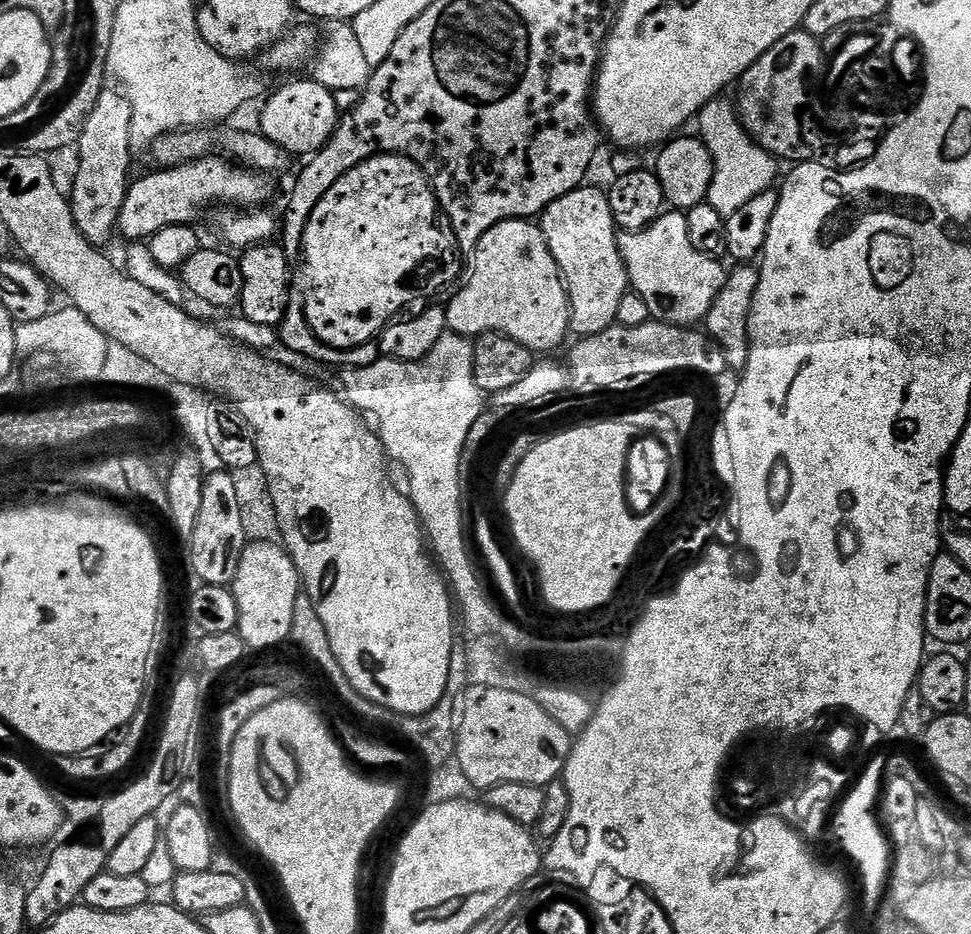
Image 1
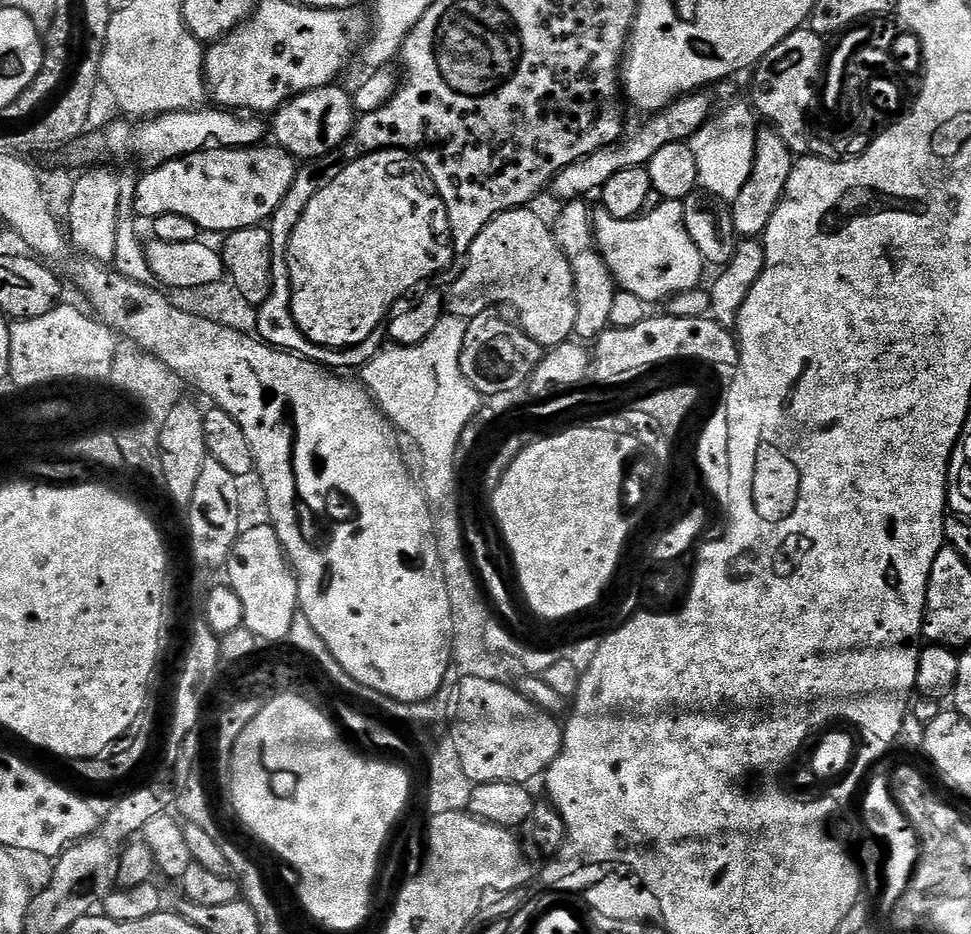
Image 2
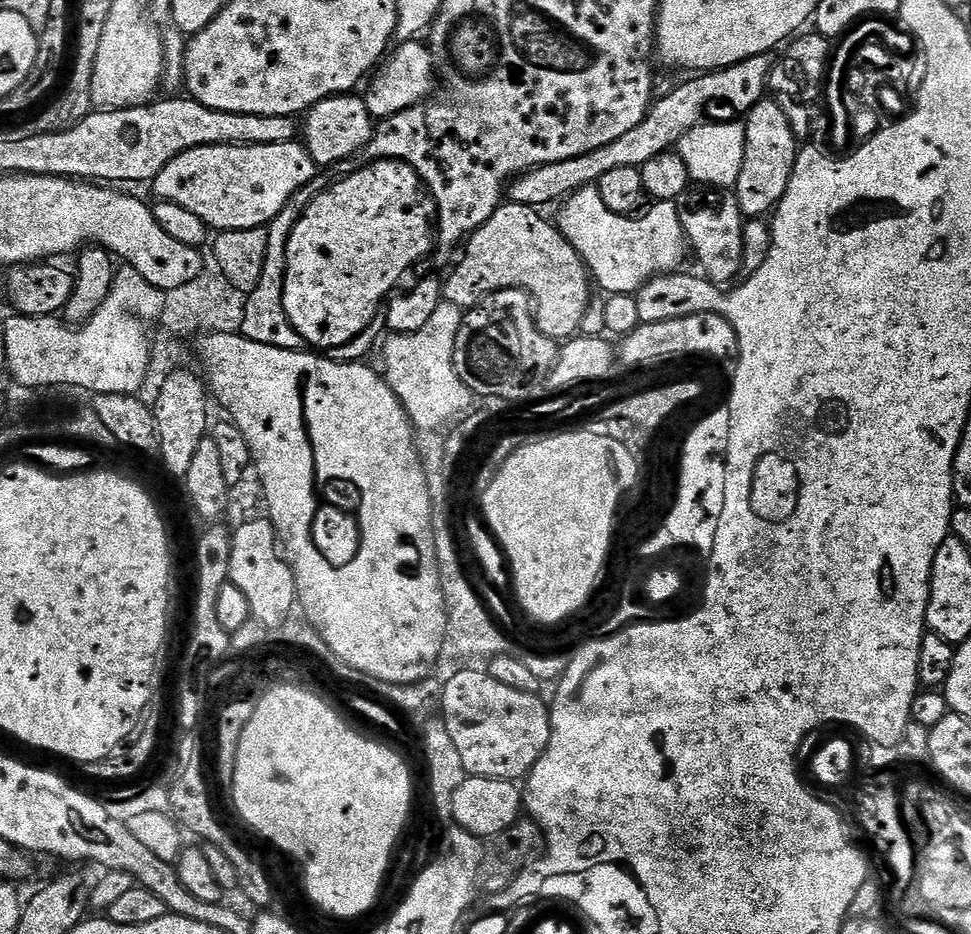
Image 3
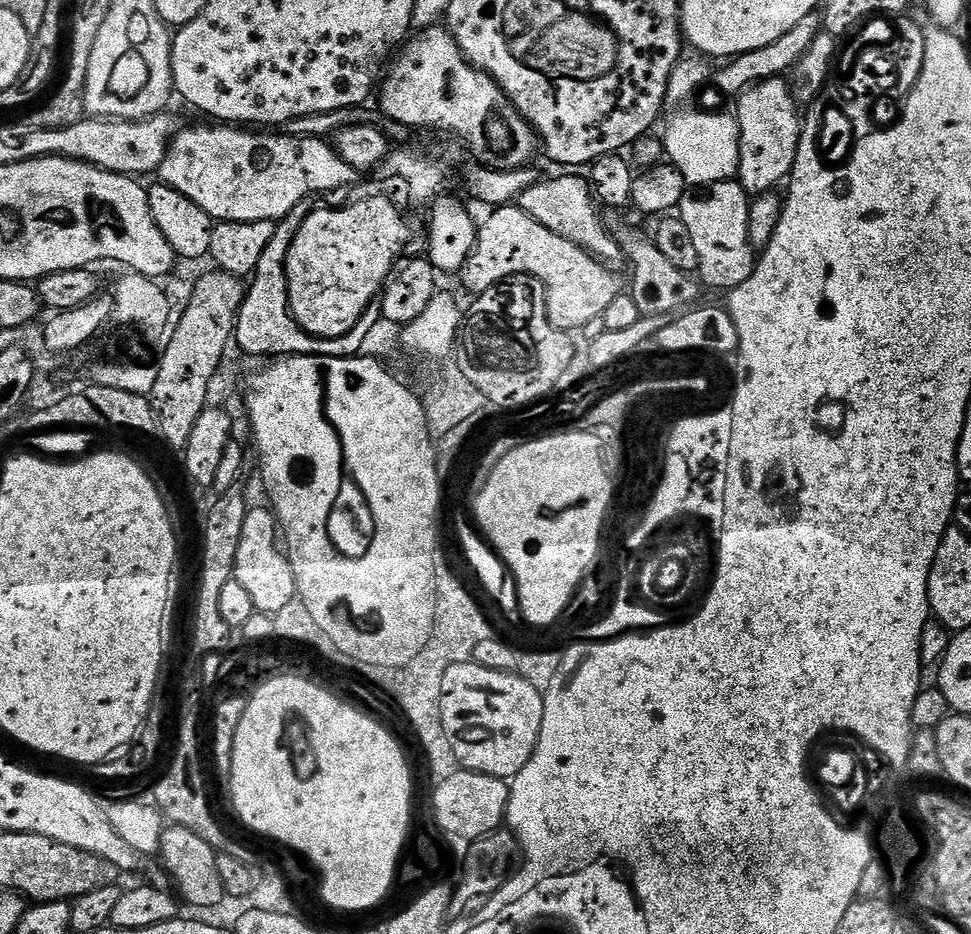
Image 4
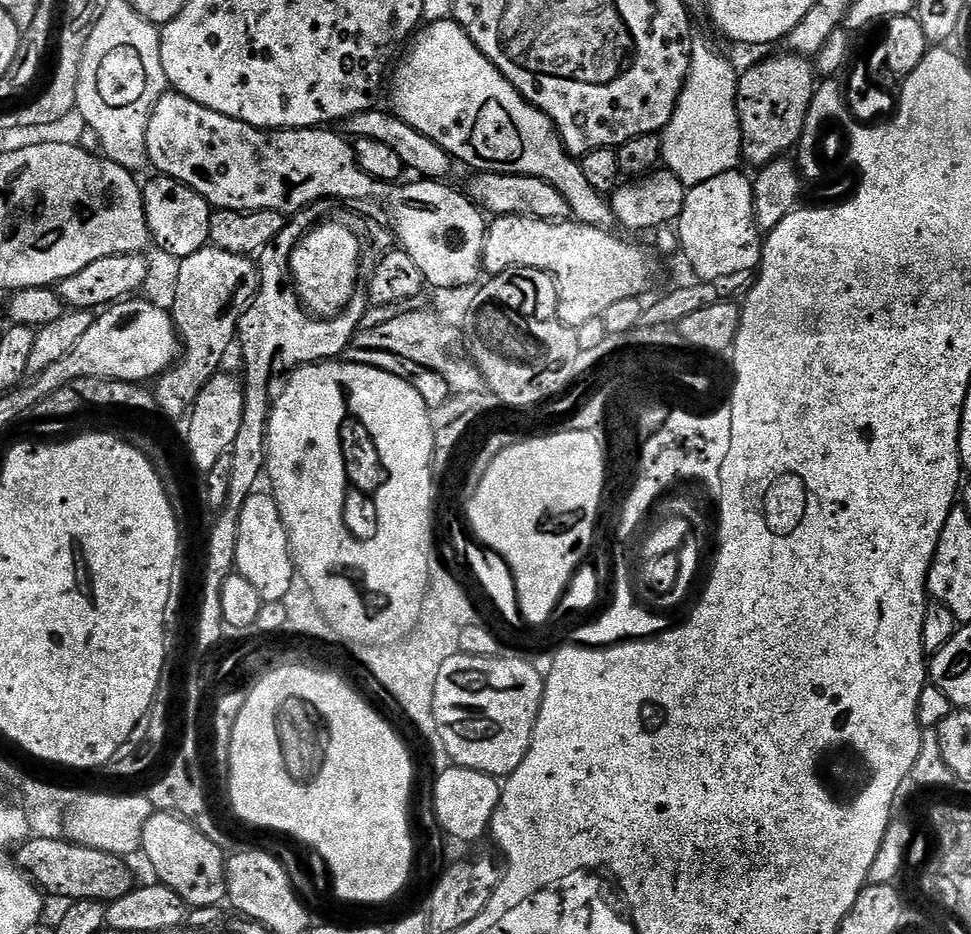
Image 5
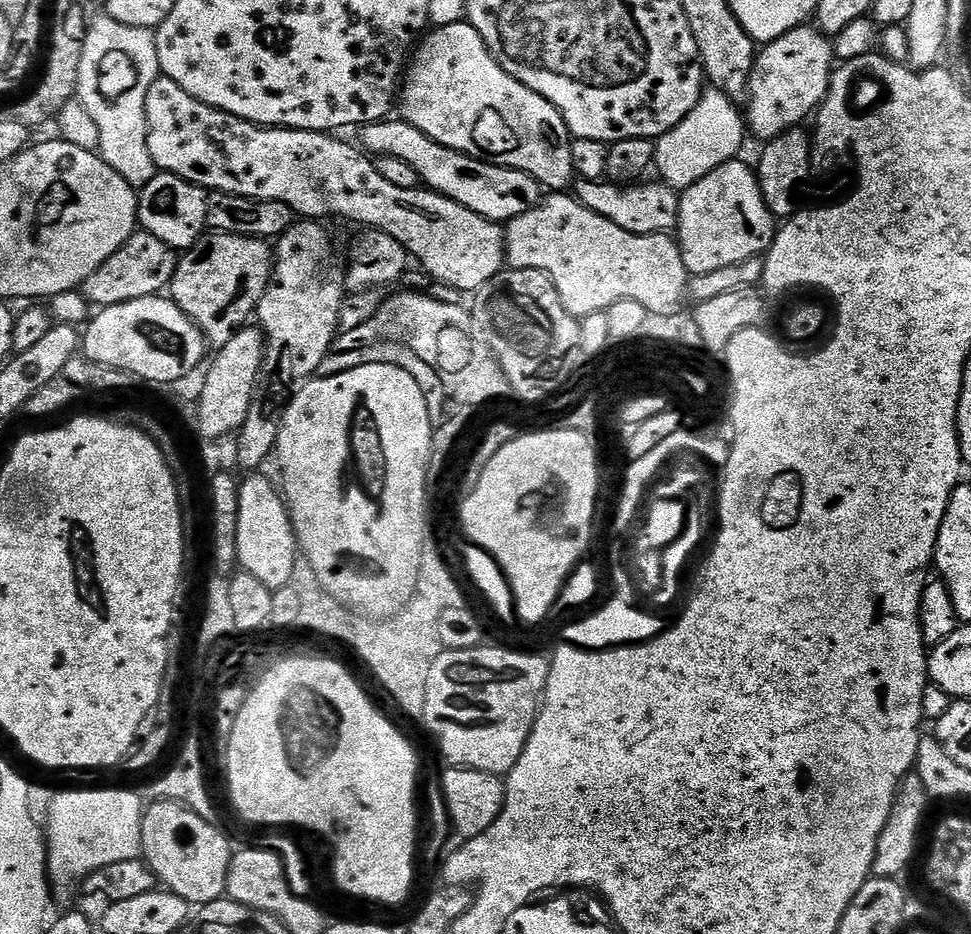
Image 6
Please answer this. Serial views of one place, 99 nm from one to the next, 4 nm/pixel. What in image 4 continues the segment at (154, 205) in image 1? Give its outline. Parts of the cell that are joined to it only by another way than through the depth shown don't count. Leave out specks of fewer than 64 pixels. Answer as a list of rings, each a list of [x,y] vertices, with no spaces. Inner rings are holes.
[[[220,122],[206,123],[208,124],[200,124],[197,128],[181,127],[173,135],[172,142],[168,145],[168,152],[164,155],[163,162],[160,163],[158,176],[163,183],[169,184],[170,187],[182,194],[186,194],[186,198],[190,198],[190,202],[198,202],[198,206],[202,206],[202,210],[206,210],[206,214],[210,214],[213,221],[262,222],[263,220],[275,220],[279,222],[283,220],[286,214],[290,214],[290,210],[294,210],[294,206],[298,206],[298,202],[312,198],[315,192],[336,192],[339,188],[344,188],[347,184],[352,184],[358,180],[358,173],[349,164],[342,162],[342,158],[336,152],[335,147],[327,139],[314,136],[285,136],[283,134],[271,136],[268,133],[271,131],[268,130],[245,130],[240,126],[225,126]]]

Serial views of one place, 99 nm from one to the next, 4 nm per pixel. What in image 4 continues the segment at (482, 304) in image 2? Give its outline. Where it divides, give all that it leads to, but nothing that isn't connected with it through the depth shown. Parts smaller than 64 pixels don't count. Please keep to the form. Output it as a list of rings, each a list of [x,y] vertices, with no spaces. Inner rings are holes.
[[[500,206],[485,224],[479,225],[474,250],[466,258],[458,279],[479,294],[490,290],[507,276],[526,274],[538,278],[546,290],[548,317],[556,328],[580,330],[594,318],[604,315],[606,306],[622,294],[620,280],[607,263],[601,262],[574,242],[554,234],[542,222],[530,218],[519,206]]]

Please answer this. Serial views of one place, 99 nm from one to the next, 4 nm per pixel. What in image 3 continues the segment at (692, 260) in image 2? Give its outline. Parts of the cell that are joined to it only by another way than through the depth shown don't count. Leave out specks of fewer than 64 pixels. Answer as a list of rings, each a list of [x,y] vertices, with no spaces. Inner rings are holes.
[[[596,186],[578,190],[559,205],[560,232],[568,239],[570,246],[574,246],[574,250],[584,261],[584,267],[588,269],[591,279],[595,281],[598,288],[600,283],[604,294],[635,294],[643,284],[650,282],[655,276],[667,276],[669,272],[677,271],[683,265],[680,263],[684,260],[684,248],[686,252],[686,237],[675,203],[662,200],[651,206],[652,209],[649,207],[647,211],[635,218],[619,216],[614,214],[614,210],[606,207],[606,202],[602,202],[602,194]]]

